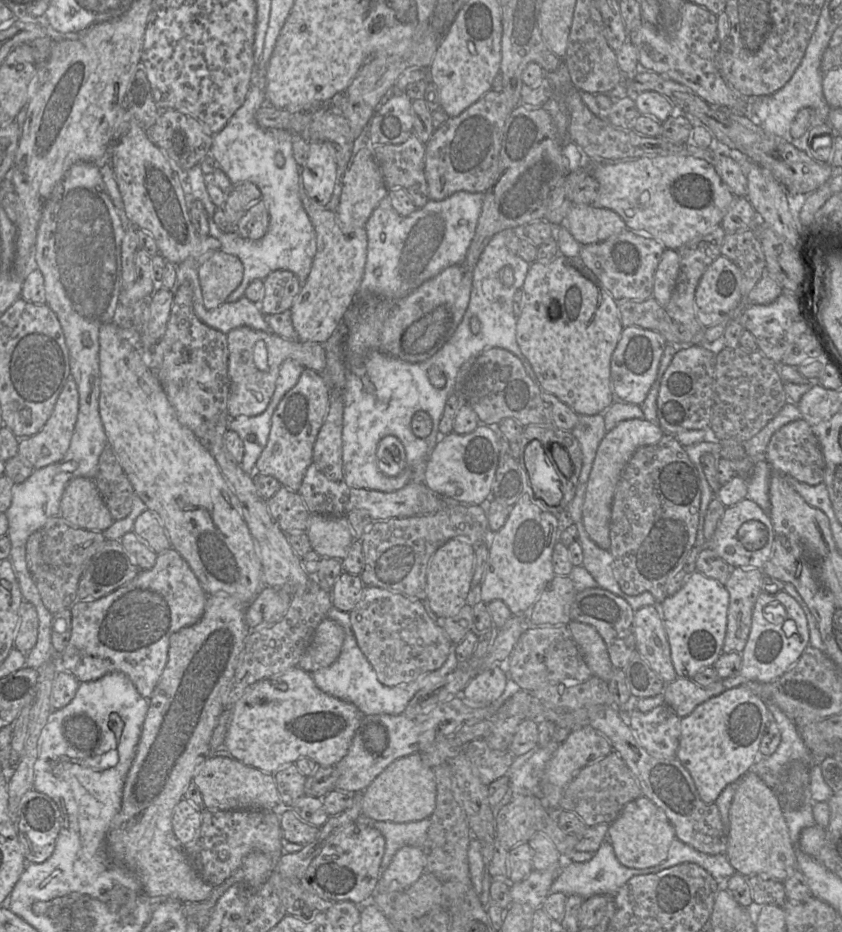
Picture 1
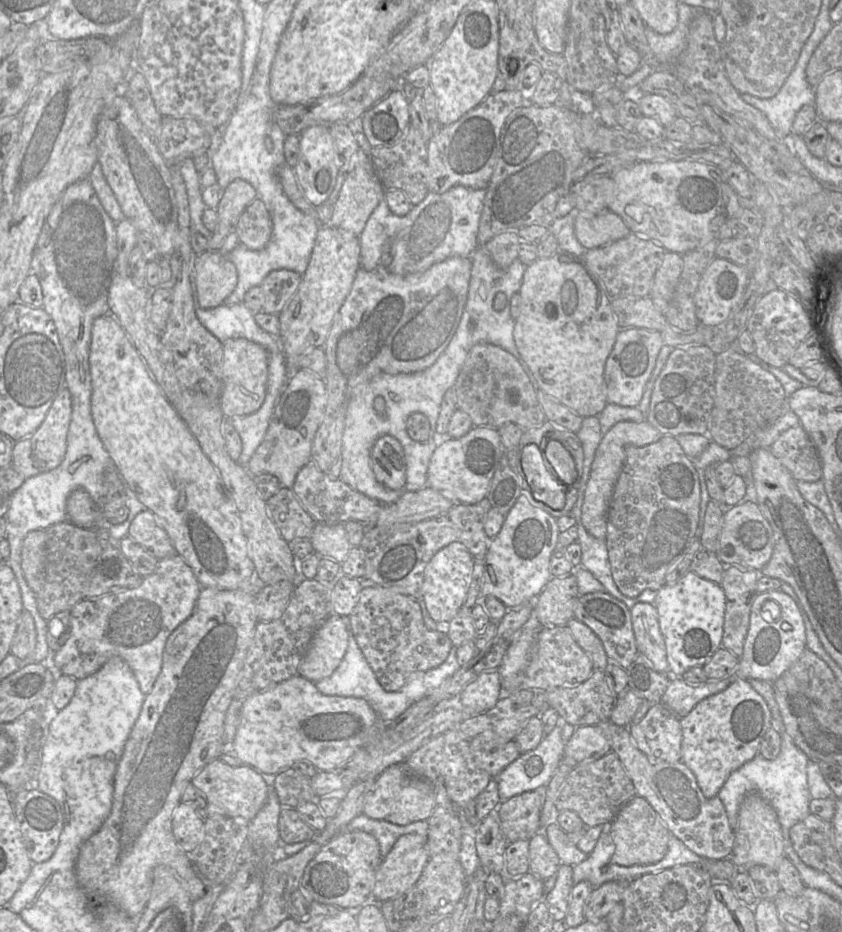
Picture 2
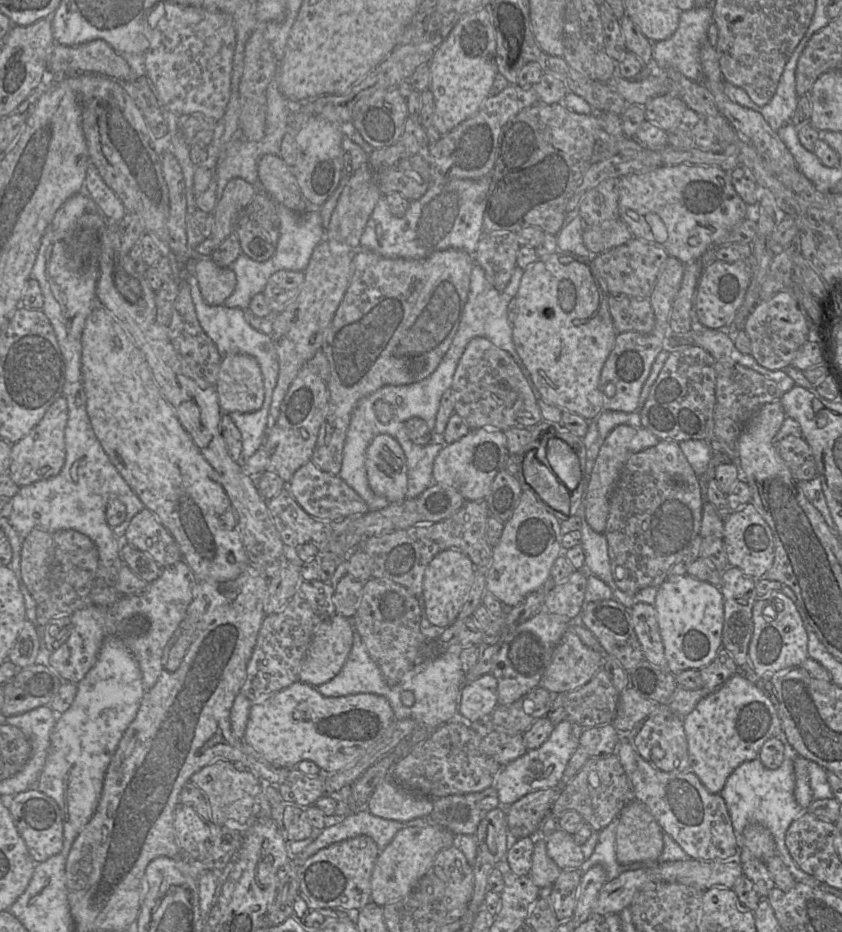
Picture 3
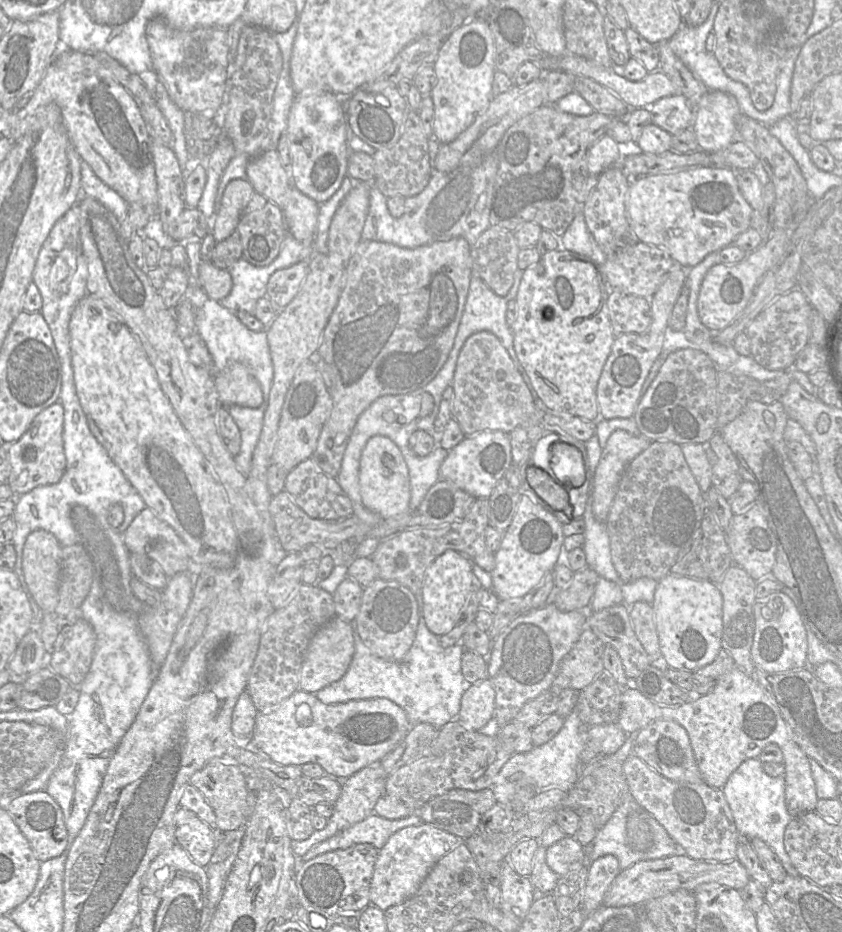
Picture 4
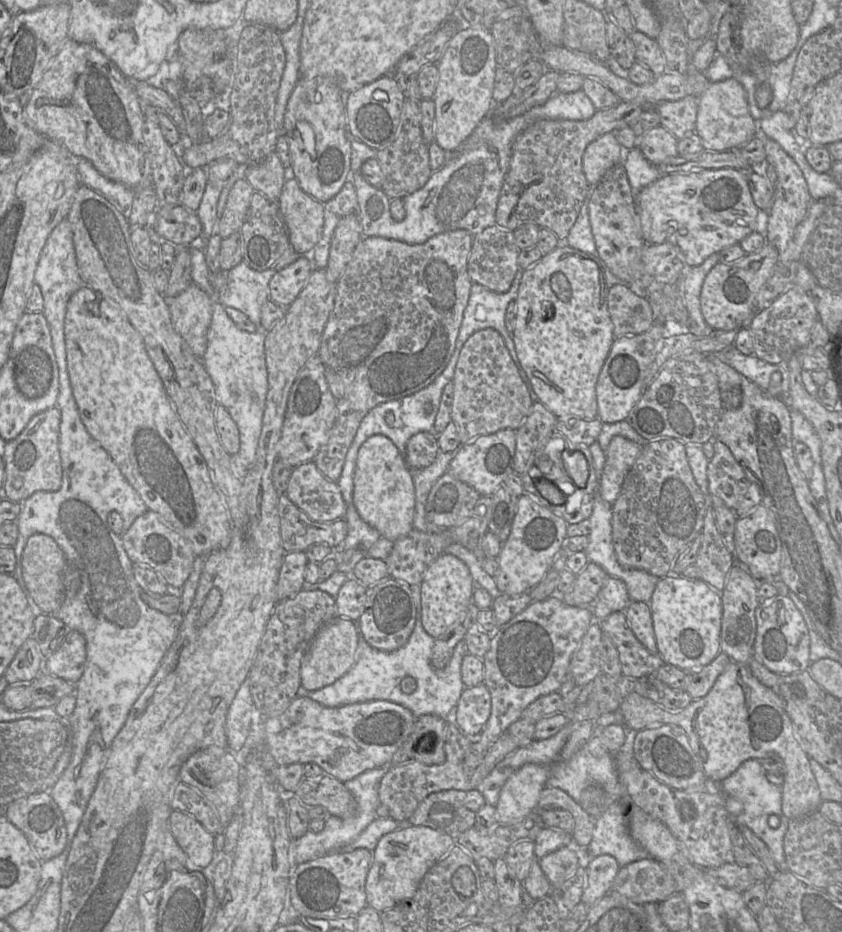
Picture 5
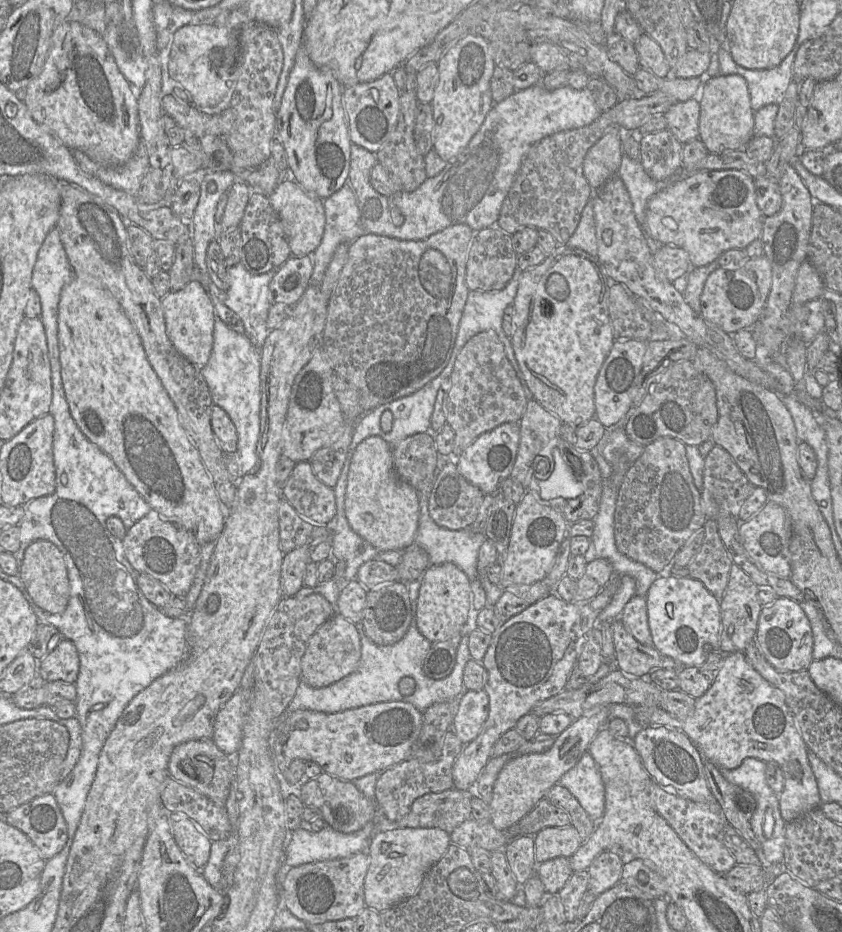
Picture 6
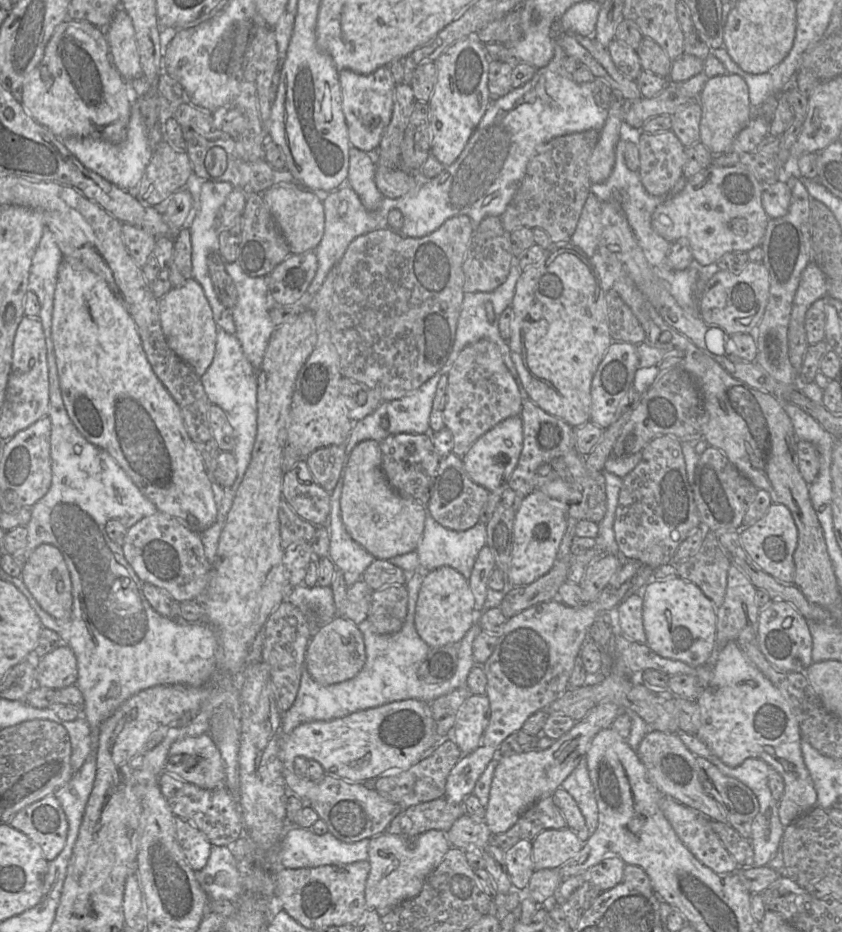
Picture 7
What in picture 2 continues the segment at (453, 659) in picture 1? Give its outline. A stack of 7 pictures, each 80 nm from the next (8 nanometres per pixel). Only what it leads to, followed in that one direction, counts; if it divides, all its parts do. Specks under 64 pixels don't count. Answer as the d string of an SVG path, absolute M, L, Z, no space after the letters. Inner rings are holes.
M341 616L349 630L349 644L346 654L337 669L331 676L315 683L317 689L324 695L357 697L365 699L376 712L381 722L390 722L402 715L413 703L421 700L432 692L433 689L452 676L461 665L457 660L457 646L451 648L447 659L439 666L427 671L418 671L413 673L408 681L398 691L386 691L376 674L369 665L362 650L360 649L356 638L351 630L351 621L349 616Z

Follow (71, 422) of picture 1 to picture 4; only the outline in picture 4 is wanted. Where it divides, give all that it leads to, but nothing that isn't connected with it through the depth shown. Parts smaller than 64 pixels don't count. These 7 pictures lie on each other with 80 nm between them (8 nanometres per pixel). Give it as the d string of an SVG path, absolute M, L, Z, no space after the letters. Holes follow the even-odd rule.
M56 402L42 410L32 421L19 440L7 445L11 471L7 479L15 497L36 487L58 483L66 469L66 456L63 447L64 409Z

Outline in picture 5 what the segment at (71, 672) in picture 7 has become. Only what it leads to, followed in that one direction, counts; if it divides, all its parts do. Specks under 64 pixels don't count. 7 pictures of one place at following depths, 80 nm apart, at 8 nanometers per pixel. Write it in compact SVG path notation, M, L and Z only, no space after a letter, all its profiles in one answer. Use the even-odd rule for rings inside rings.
M69 630L59 647L44 658L43 671L75 685L86 662L86 641L75 630Z

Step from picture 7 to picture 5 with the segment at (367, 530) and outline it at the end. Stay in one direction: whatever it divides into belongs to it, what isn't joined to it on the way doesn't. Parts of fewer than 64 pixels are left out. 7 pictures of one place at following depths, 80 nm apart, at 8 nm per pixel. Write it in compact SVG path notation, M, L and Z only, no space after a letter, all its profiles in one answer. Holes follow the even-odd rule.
M375 434L370 436L359 448L354 471L353 504L367 524L375 528L382 537L396 541L414 528L415 487L412 471L405 462L404 455L386 436Z

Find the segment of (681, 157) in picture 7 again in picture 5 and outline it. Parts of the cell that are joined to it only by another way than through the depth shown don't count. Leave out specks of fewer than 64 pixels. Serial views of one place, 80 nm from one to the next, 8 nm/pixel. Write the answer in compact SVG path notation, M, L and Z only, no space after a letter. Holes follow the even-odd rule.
M664 127L650 129L638 140L638 148L654 166L658 166L667 158L678 155L678 140Z

